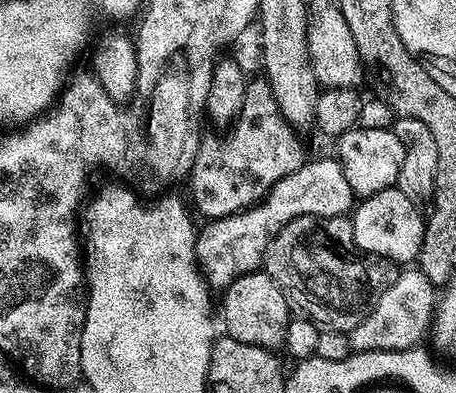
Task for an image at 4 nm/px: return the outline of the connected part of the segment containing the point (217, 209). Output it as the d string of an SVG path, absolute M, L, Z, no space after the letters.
M263 77L250 82L245 88L245 100L243 109L238 113L232 124L233 132L229 140L222 147L216 147L209 141L202 142L201 148L193 162L191 180L193 179L193 203L205 214L206 220L221 218L224 215L233 215L236 211L242 211L246 207L260 200L269 188L273 187L278 180L289 175L295 169L299 169L304 162L297 143L292 139L290 128L281 116L277 108L275 97L271 95L271 87Z

